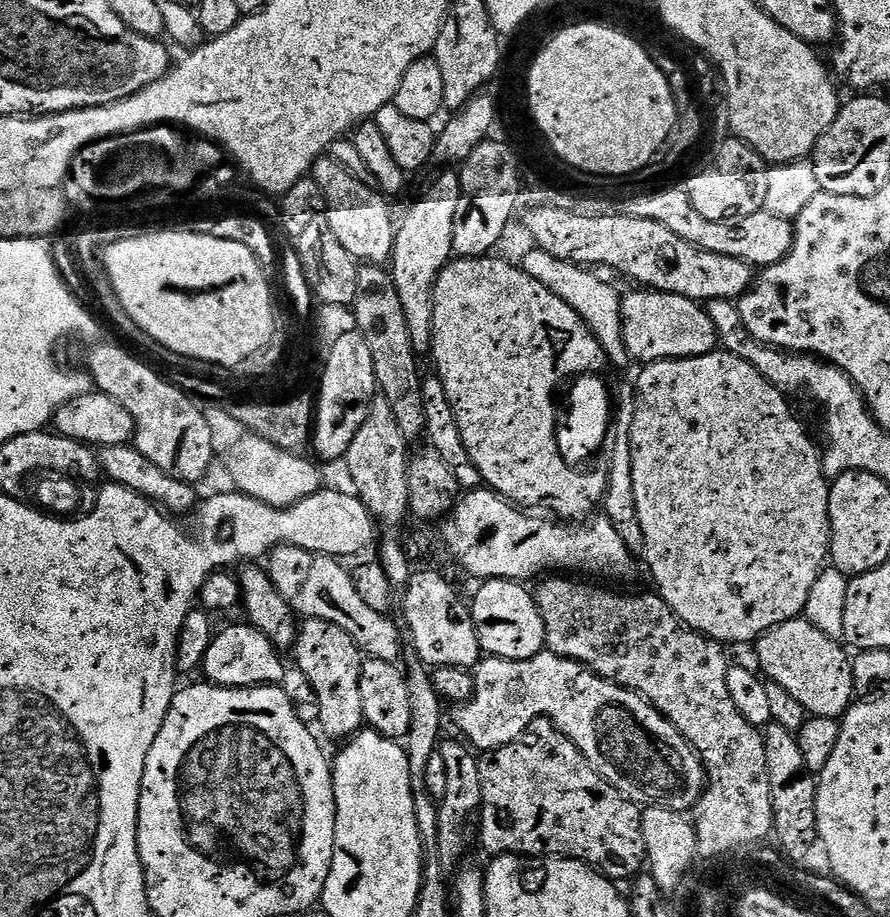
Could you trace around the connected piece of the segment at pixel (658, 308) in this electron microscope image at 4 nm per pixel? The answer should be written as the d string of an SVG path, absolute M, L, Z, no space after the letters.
M636 290L621 299L621 318L624 324L624 344L627 355L640 360L641 365L653 364L659 360L685 360L691 356L705 356L718 344L718 335L714 322L707 311L697 301L675 296L672 292L655 290Z

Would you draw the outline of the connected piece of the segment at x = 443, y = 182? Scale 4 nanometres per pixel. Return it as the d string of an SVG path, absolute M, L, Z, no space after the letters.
M455 171L444 172L432 184L432 189L425 194L424 200L420 200L408 212L404 221L399 221L396 230L396 244L392 248L390 271L392 281L398 290L398 298L402 298L402 314L406 314L406 330L410 330L410 338L414 350L418 354L424 354L432 347L432 327L434 326L434 302L432 291L436 289L436 279L441 270L453 259L452 239L454 238L454 218L458 210L458 198L460 197L460 177Z

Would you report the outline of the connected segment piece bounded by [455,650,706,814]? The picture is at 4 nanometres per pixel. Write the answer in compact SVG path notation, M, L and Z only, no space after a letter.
M547 650L529 660L481 659L474 675L476 695L467 704L455 709L456 724L461 732L459 735L473 749L484 754L493 752L518 739L530 722L543 718L551 720L563 736L568 736L570 742L574 742L574 746L578 746L578 750L588 759L592 769L633 804L688 814L704 795L706 773L700 755L692 749L690 742L686 742L684 735L639 692L613 684L611 680L603 680L584 665Z

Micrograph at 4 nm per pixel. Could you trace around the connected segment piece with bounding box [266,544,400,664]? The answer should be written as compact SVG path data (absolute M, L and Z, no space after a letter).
M282 544L279 548L273 548L267 557L266 571L274 582L278 594L282 594L282 598L286 598L286 602L291 606L293 612L309 620L325 620L338 626L346 634L350 634L350 638L360 648L361 653L367 654L373 660L396 664L400 656L399 626L391 620L393 618L391 615L378 610L370 610L370 606L366 606L366 601L358 595L358 590L354 586L351 571L347 567L344 569L340 564L343 563L331 556L302 550L293 544Z

